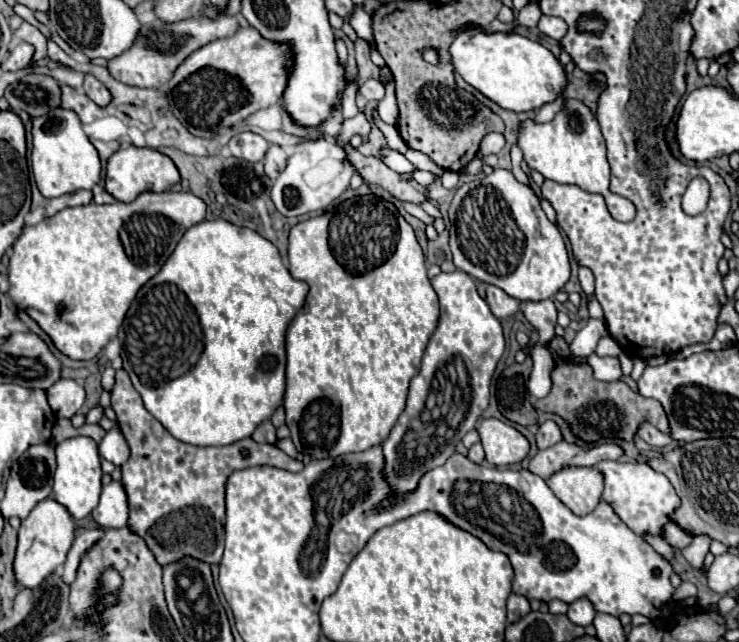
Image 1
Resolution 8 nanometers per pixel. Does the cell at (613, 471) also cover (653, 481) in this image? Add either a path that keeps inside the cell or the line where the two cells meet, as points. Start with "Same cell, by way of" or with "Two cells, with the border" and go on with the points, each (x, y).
Same cell, by way of (630, 480)

